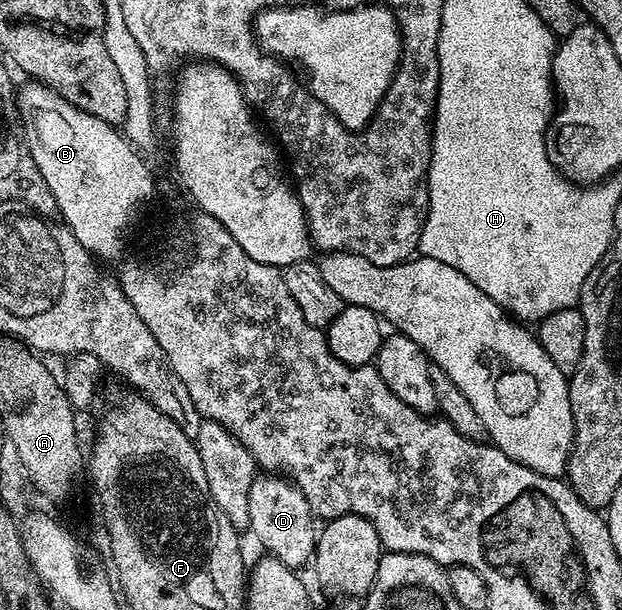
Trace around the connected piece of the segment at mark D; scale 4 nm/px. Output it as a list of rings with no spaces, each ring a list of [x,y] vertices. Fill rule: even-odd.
[[[257,474],[250,486],[250,522],[247,531],[256,535],[267,555],[278,558],[287,568],[303,569],[304,563],[316,555],[317,525],[312,525],[314,513],[306,494],[280,474]]]

